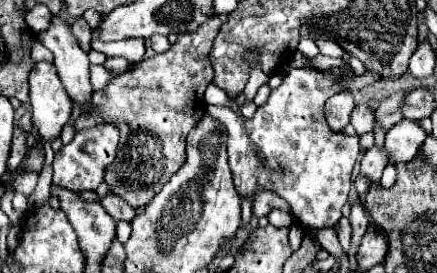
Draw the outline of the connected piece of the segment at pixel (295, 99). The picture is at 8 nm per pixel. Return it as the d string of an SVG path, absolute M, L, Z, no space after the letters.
M304 64L286 72L282 84L270 92L254 118L242 118L227 106L206 106L208 114L226 124L229 167L242 198L252 200L258 190L270 190L288 202L290 212L308 230L338 224L340 210L348 202L352 168L360 154L356 136L336 134L326 124L324 102L338 92L342 86L336 82L336 74L322 74L322 70Z

